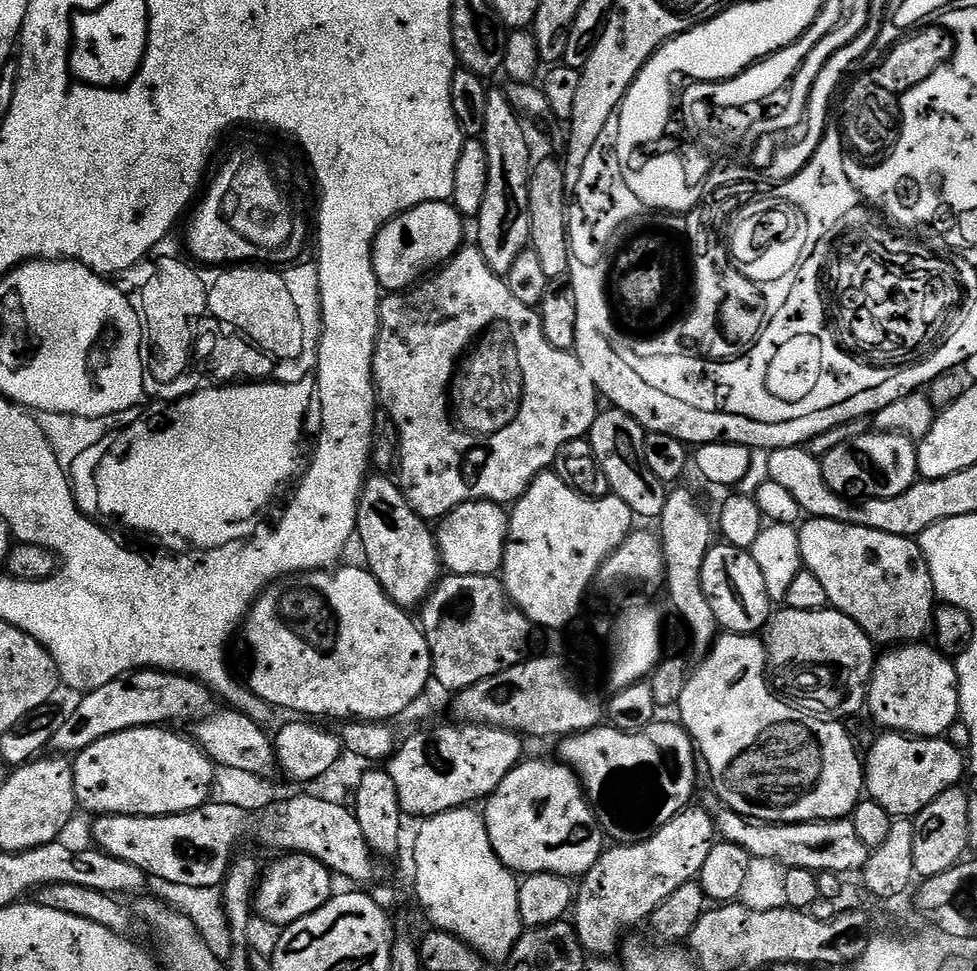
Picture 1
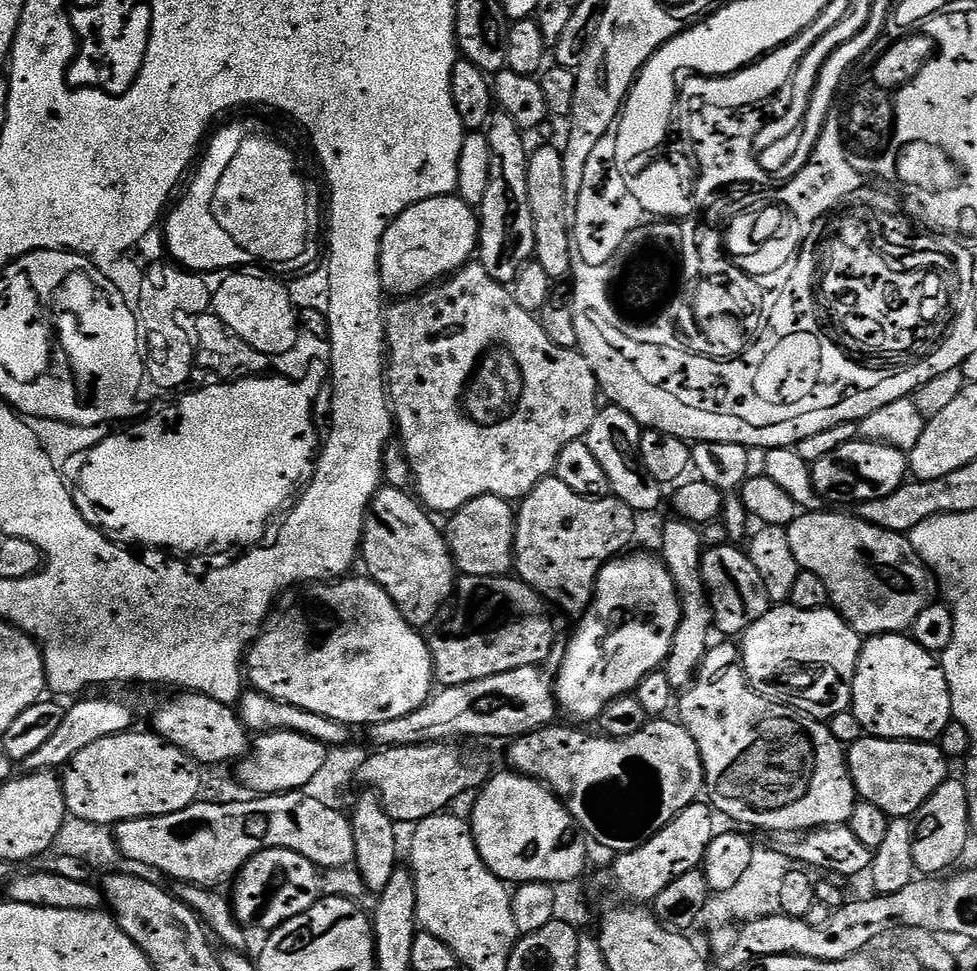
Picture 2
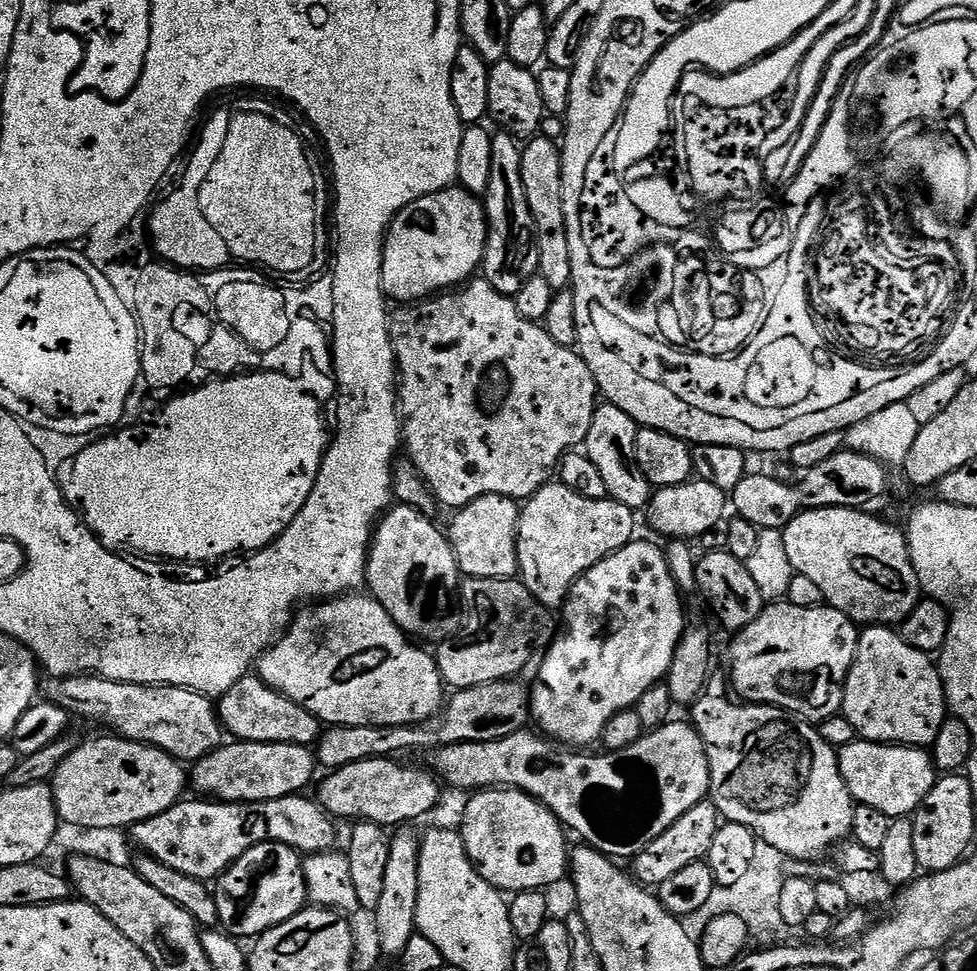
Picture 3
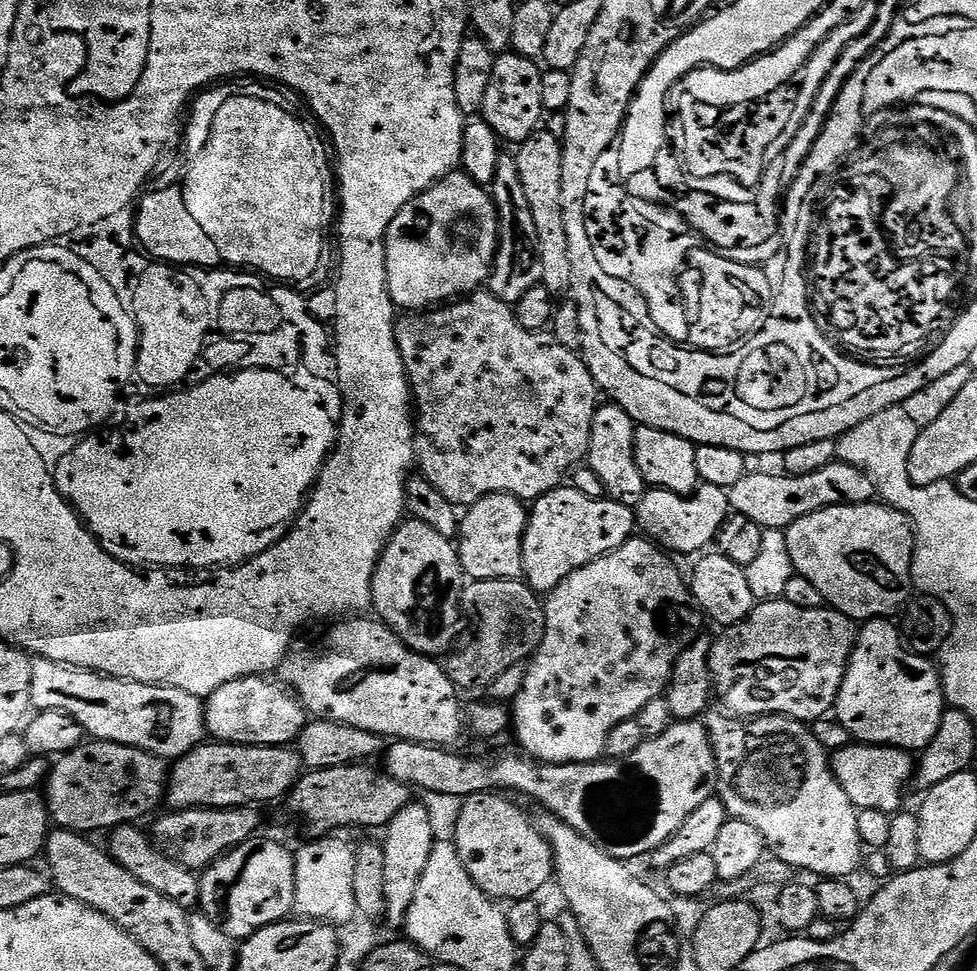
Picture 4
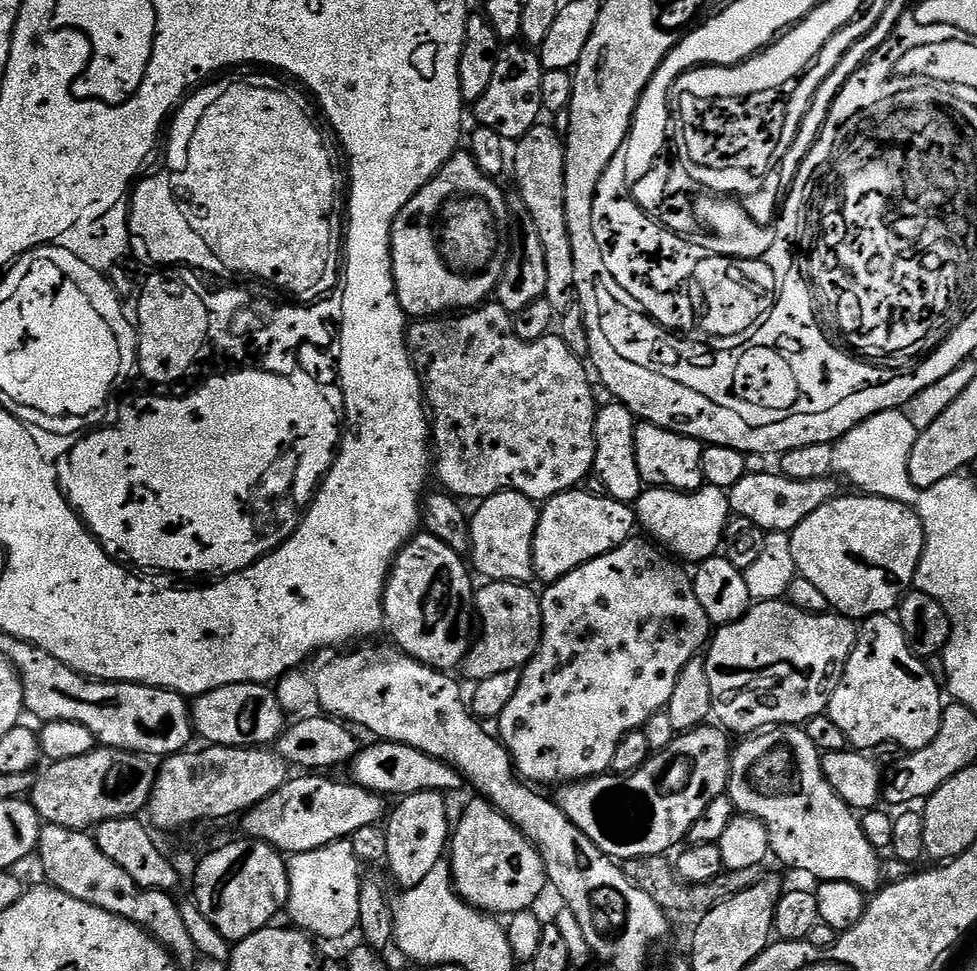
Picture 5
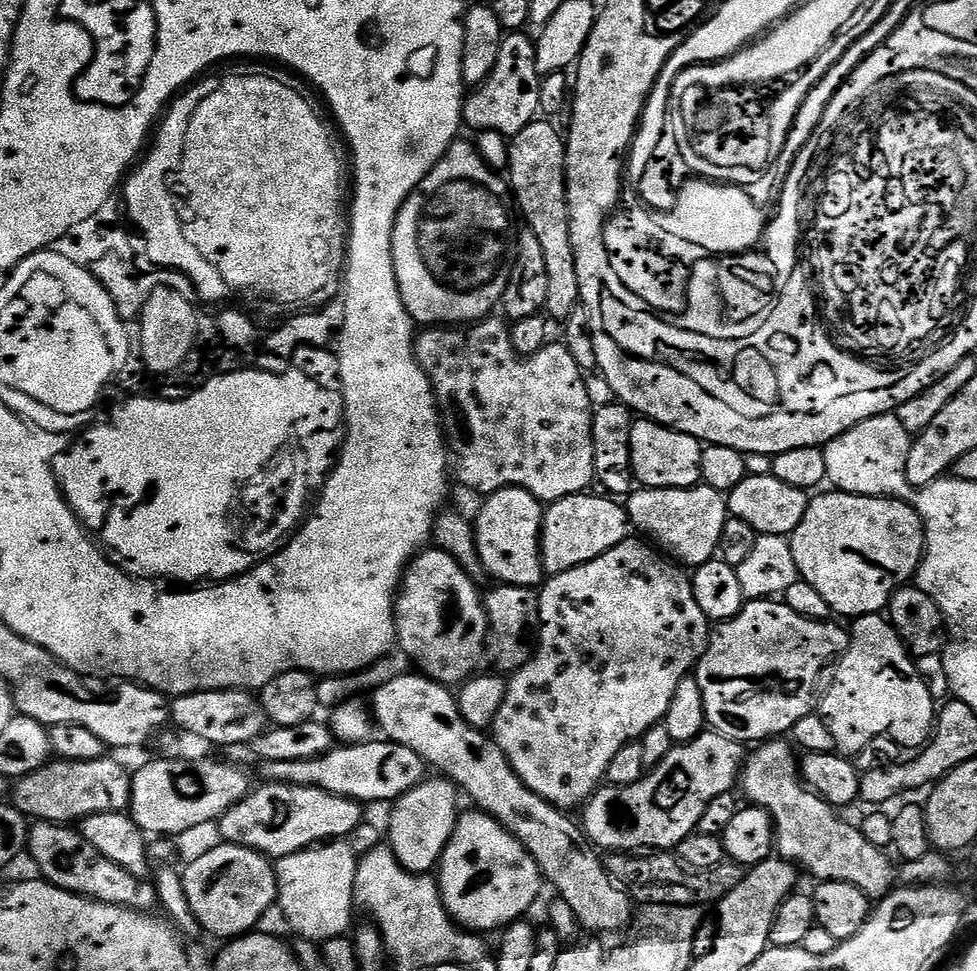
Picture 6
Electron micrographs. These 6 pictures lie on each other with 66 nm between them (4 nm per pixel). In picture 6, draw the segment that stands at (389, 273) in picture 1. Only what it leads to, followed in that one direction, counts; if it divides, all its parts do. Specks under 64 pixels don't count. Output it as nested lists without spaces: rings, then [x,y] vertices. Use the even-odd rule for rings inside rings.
[[[457,139],[455,144],[449,146],[446,154],[422,178],[422,182],[406,198],[401,206],[400,213],[396,215],[396,225],[392,231],[392,261],[396,271],[396,281],[400,287],[400,297],[411,314],[413,321],[420,326],[468,326],[478,320],[491,317],[492,307],[499,305],[504,298],[506,282],[510,278],[510,270],[514,266],[516,257],[516,238],[518,228],[512,225],[512,212],[514,216],[514,197],[510,191],[510,184],[503,175],[497,174],[488,167],[487,162],[478,154],[475,143]]]

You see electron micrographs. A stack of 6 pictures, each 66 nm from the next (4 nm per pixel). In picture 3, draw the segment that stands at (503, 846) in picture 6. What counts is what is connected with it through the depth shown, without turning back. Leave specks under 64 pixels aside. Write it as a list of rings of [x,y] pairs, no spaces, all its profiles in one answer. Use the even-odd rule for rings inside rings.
[[[490,788],[469,796],[458,831],[472,864],[490,886],[505,894],[534,892],[569,875],[566,829],[546,805],[517,788]]]

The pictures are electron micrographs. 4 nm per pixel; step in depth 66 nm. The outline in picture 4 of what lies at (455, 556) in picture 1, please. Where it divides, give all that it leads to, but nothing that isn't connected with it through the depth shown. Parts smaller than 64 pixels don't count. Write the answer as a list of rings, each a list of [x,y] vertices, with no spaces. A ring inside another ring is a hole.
[[[495,492],[489,496],[484,496],[481,498],[477,504],[471,505],[463,513],[460,522],[460,535],[458,537],[458,551],[460,553],[460,565],[464,567],[464,575],[469,581],[474,580],[519,580],[524,575],[524,531],[528,525],[528,518],[530,512],[526,507],[525,501],[518,499],[516,496],[512,496],[509,492]]]

